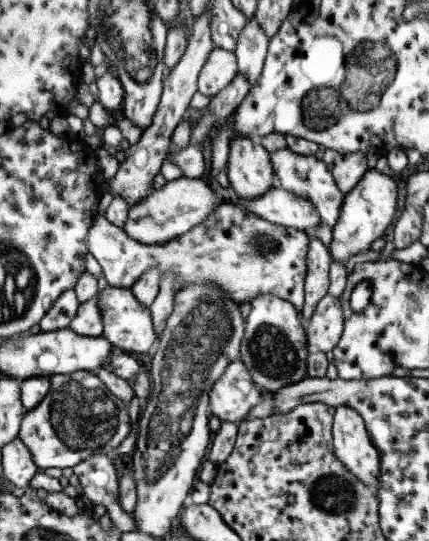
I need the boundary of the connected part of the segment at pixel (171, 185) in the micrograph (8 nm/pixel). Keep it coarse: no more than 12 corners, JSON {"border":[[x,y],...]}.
{"border":[[179,177],[130,206],[122,229],[160,245],[201,222],[213,190]]}

